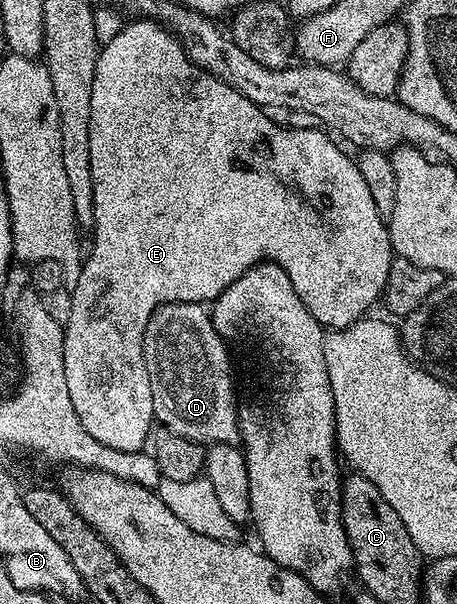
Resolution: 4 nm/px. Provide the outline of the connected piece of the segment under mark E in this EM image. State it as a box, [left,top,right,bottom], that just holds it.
[63,20,393,454]

